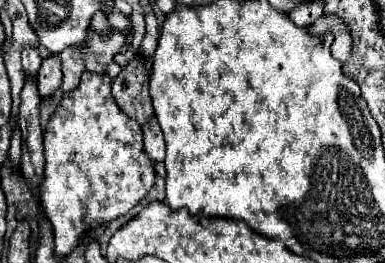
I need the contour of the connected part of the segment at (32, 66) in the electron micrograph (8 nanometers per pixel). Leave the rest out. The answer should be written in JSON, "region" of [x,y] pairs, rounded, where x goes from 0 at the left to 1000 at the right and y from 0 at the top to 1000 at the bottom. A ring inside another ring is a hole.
{"region":[[[62,183],[57,190],[57,259],[62,259],[62,281],[73,297],[94,297],[99,289],[104,243],[109,243],[109,221],[104,221],[99,190],[88,190],[88,183]]]}

